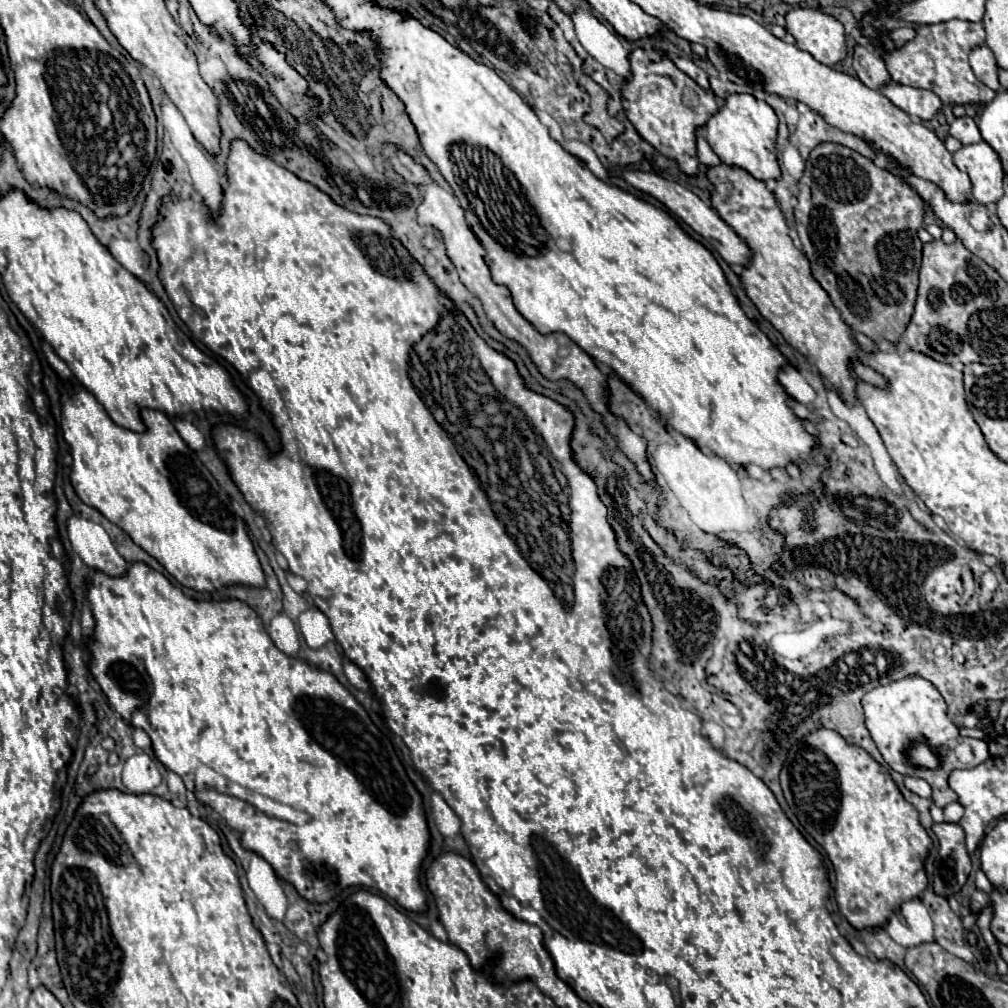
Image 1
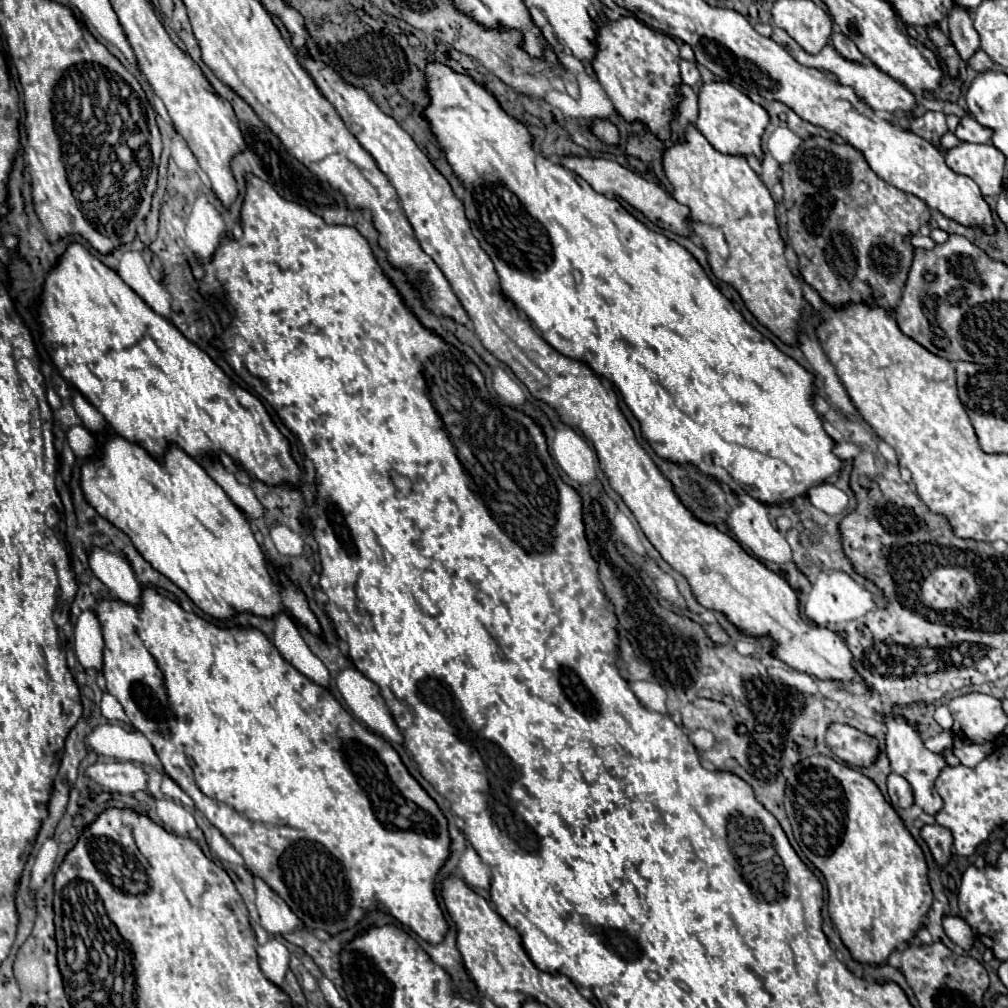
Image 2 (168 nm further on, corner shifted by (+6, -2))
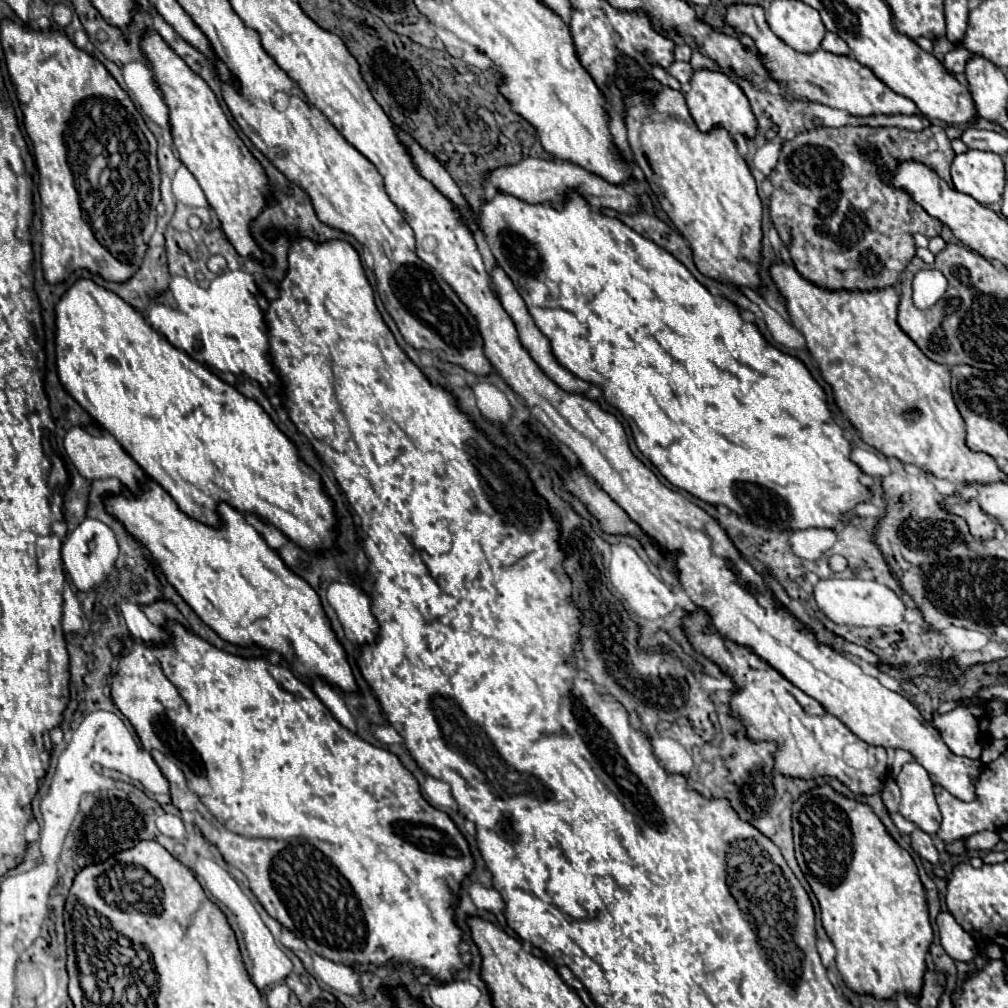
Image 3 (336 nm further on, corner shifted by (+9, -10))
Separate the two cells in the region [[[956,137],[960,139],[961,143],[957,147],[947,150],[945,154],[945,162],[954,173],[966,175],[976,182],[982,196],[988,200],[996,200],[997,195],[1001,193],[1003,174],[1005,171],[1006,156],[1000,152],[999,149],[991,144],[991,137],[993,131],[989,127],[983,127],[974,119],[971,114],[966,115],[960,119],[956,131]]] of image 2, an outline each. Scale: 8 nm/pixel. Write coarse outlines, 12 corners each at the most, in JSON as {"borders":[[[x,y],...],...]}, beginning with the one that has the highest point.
{"borders":[[[971,114],[960,119],[954,133],[961,142],[991,143],[993,131]],[[961,142],[946,165],[1001,193],[1006,156],[991,143]]]}

